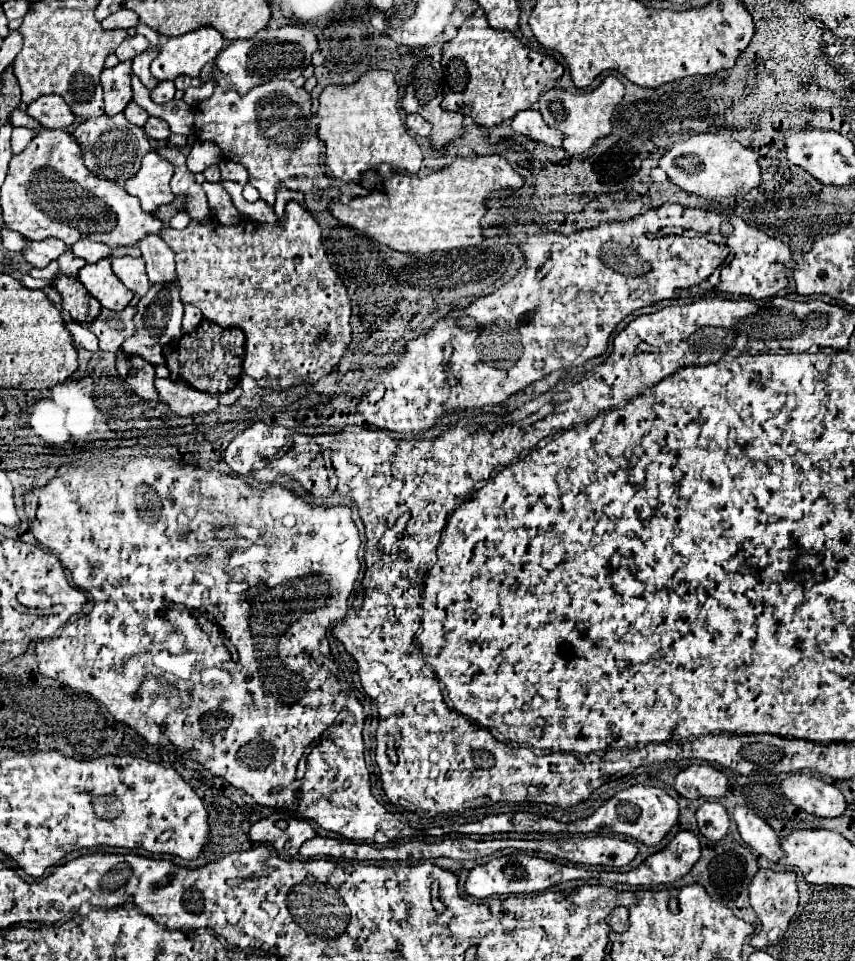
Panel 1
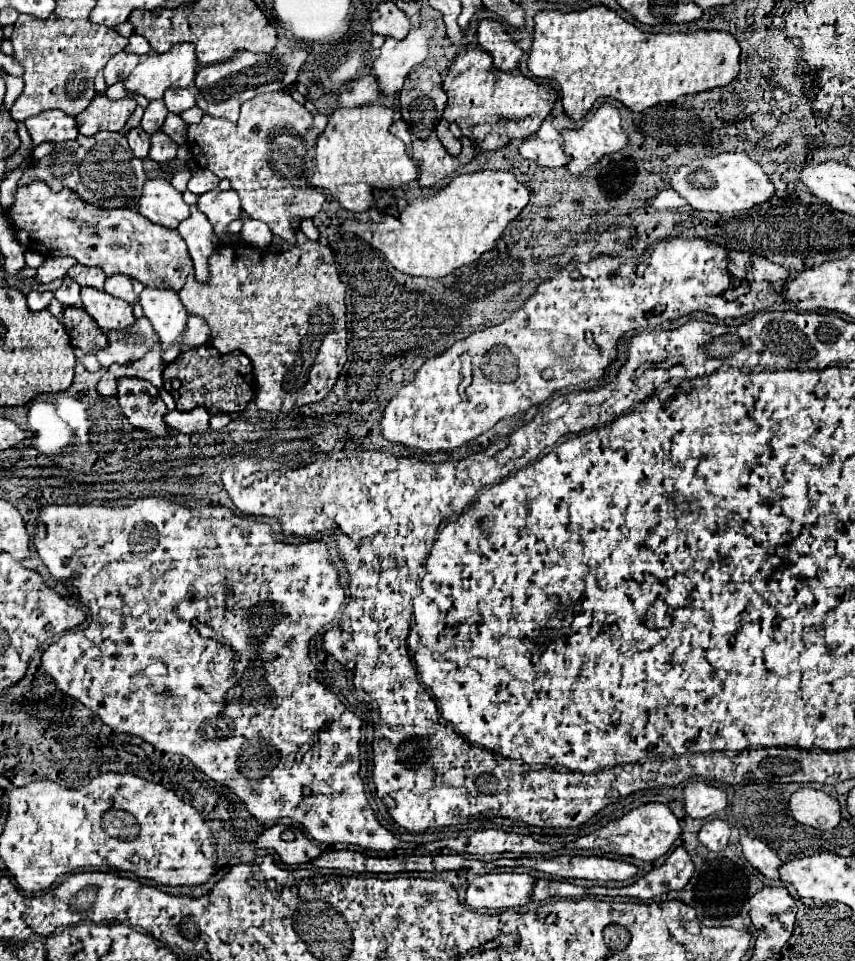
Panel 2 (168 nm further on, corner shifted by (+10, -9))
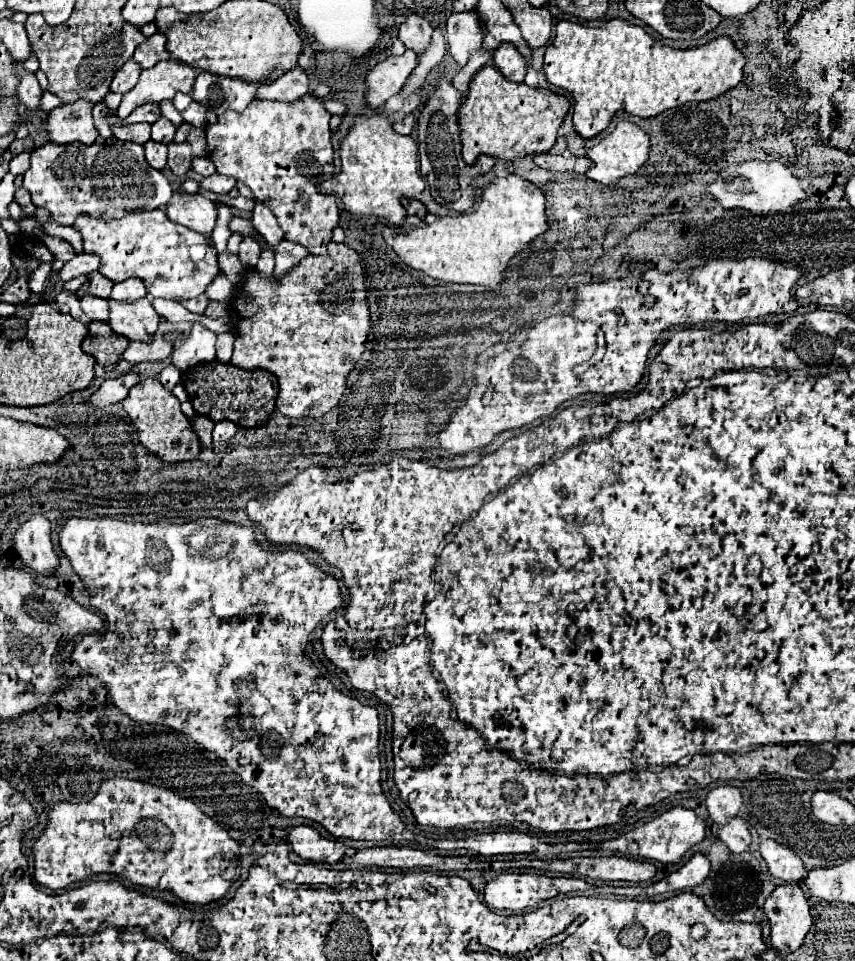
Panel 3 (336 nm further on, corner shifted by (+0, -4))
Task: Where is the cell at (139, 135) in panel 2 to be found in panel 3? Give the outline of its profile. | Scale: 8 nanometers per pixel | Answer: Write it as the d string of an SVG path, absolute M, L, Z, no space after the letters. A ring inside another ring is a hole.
M149 140L149 142L145 144L145 158L147 158L147 162L149 162L155 170L167 168L167 146Z

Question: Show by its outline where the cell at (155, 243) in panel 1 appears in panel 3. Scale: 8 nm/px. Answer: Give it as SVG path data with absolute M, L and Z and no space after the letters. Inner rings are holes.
M193 322L193 330L185 342L185 346L177 348L171 354L171 362L181 372L181 376L187 376L197 366L209 364L215 360L215 334L203 328L199 322Z

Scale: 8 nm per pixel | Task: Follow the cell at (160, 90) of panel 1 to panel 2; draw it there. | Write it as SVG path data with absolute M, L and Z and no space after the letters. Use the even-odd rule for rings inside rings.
M161 99L161 101L151 101L151 103L147 105L147 109L145 109L145 115L143 115L141 127L143 127L149 135L153 135L155 131L161 129L161 125L163 125L167 113L169 113L169 111L165 109L163 99Z

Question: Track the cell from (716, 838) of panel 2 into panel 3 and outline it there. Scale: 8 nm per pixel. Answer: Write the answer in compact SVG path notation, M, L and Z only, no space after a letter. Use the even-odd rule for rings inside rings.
M733 818L729 824L719 828L719 838L729 846L733 854L741 854L751 844L751 832L741 818Z

